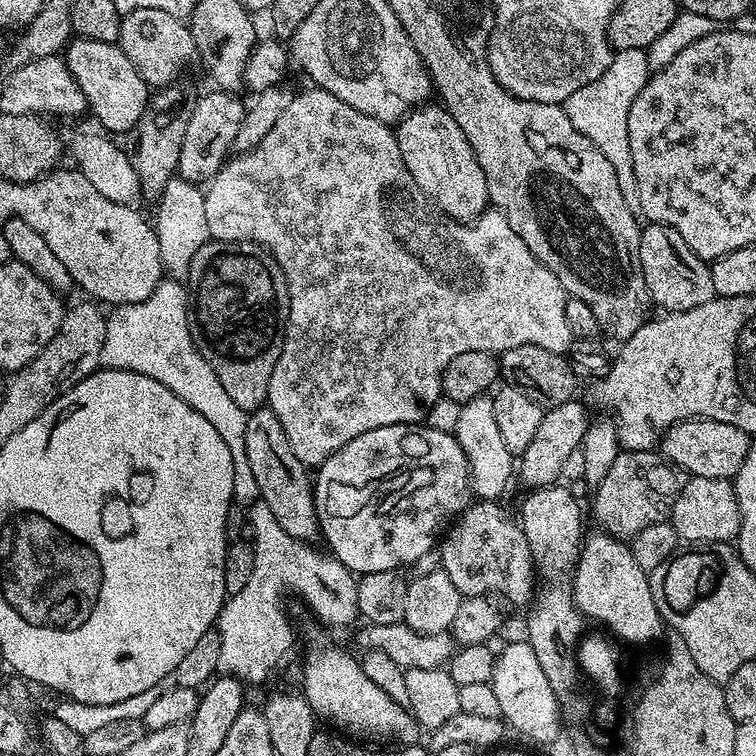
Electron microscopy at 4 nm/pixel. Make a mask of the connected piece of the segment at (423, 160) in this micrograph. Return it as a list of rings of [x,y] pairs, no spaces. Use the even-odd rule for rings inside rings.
[[[429,102],[415,108],[395,125],[394,131],[406,170],[410,170],[422,194],[429,196],[444,215],[451,220],[467,222],[477,220],[485,212],[490,204],[486,174],[482,174],[478,158],[474,158],[474,150],[470,142],[466,142],[466,134],[462,134],[458,122],[450,118],[443,106]]]

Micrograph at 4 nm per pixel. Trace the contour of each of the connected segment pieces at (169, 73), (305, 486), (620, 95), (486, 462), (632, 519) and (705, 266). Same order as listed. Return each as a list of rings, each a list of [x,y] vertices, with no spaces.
[[[135,8],[132,12],[123,13],[118,43],[126,58],[134,62],[134,70],[138,70],[138,74],[142,74],[144,81],[153,89],[179,81],[180,71],[191,60],[197,59],[191,27],[185,21],[174,18],[174,14],[166,14],[162,10]]]
[[[267,406],[248,413],[246,458],[249,459],[250,470],[258,482],[260,499],[266,502],[266,506],[274,514],[274,522],[278,522],[278,526],[282,526],[282,530],[286,530],[290,538],[315,541],[320,536],[320,519],[316,513],[313,477],[309,469],[298,462],[298,457],[286,438],[286,430],[282,430],[282,422],[278,422],[278,414],[274,414]]]
[[[645,49],[622,50],[612,57],[610,66],[604,74],[594,82],[582,86],[582,90],[574,90],[570,98],[562,105],[565,114],[574,122],[574,130],[586,134],[590,142],[606,157],[606,162],[614,166],[614,174],[618,174],[618,186],[622,189],[622,198],[626,198],[626,206],[635,213],[640,211],[638,190],[634,182],[634,161],[630,159],[630,106],[634,106],[634,98],[638,98],[638,90],[646,86],[650,75],[648,53]]]
[[[485,394],[460,405],[458,424],[454,431],[456,440],[468,459],[468,469],[472,479],[472,491],[481,500],[496,500],[514,480],[514,457],[502,439],[502,433],[494,422],[494,402]]]
[[[621,450],[618,458],[614,458],[610,465],[610,470],[606,470],[606,478],[595,485],[594,495],[591,497],[592,516],[608,535],[625,542],[631,541],[631,536],[639,537],[650,526],[665,523],[671,517],[681,483],[677,469],[659,451]]]
[[[649,223],[647,227],[640,233],[640,265],[646,278],[649,301],[655,307],[657,304],[664,312],[685,312],[694,310],[694,306],[702,306],[702,302],[710,302],[716,296],[716,291],[709,261],[698,258],[698,254],[694,254],[694,250],[690,250],[690,246],[682,242],[682,234],[678,234],[670,226]]]

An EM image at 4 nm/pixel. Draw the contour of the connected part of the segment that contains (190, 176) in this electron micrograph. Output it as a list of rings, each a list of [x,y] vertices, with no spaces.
[[[211,90],[204,97],[197,99],[192,105],[190,126],[186,130],[186,142],[182,142],[182,154],[178,169],[179,179],[188,181],[192,186],[207,185],[224,167],[233,151],[232,143],[238,136],[238,126],[242,126],[242,118],[246,107],[239,95],[231,92]]]

